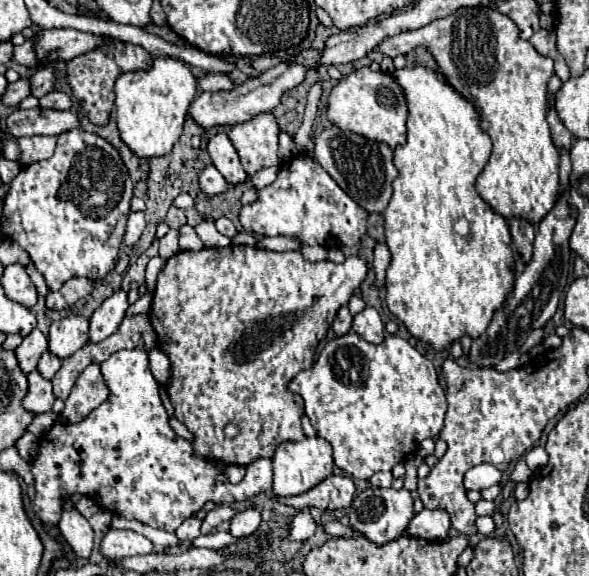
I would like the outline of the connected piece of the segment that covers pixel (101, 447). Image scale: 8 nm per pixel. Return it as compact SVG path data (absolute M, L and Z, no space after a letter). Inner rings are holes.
M141 348L119 350L101 364L101 372L111 392L109 398L97 410L93 410L85 420L77 424L57 422L39 440L39 452L31 464L31 472L35 476L35 490L37 490L33 510L45 524L59 522L61 500L75 492L91 496L97 502L97 506L113 514L125 516L129 520L139 520L143 524L149 524L151 528L161 528L169 532L175 532L183 520L197 514L207 500L241 502L255 494L271 492L271 480L273 480L271 458L253 460L249 464L245 478L233 486L227 480L227 474L223 470L215 468L209 460L195 456L193 444L173 432L169 424L169 416L161 404L159 384L153 378L149 368L147 350L141 350Z

